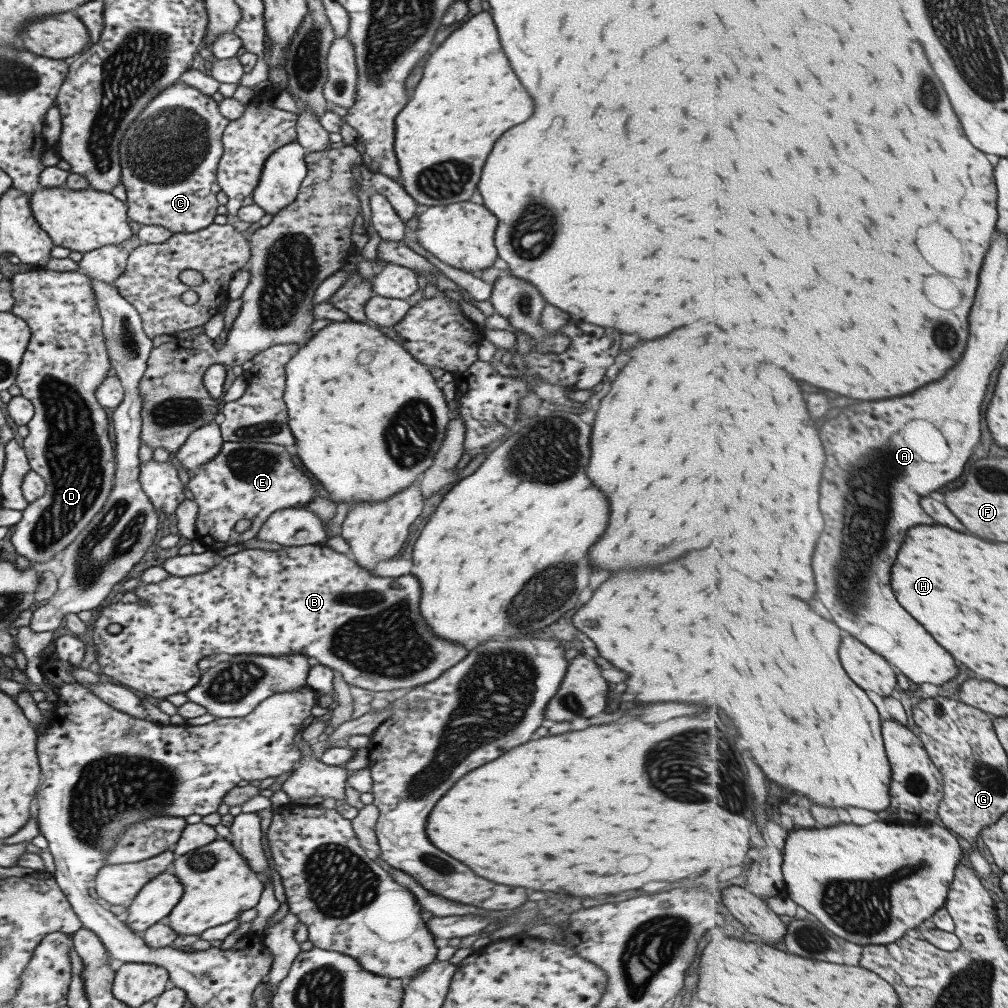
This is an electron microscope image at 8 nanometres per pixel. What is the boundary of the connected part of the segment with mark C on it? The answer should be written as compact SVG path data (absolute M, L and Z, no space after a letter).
M184 83L158 94L138 114L118 146L129 220L139 226L156 224L172 234L210 226L219 206L217 166L224 152L222 136L228 123L212 97Z

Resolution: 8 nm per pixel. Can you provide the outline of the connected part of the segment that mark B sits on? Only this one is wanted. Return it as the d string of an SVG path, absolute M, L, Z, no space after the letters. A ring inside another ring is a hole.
M322 543L306 546L284 546L280 550L242 550L228 557L220 557L214 567L210 567L206 572L194 574L192 576L172 576L158 584L140 584L134 590L141 602L122 603L116 599L100 610L100 616L96 618L94 629L89 630L89 637L94 641L94 650L98 654L98 664L106 676L120 682L120 685L128 687L130 690L138 690L155 698L166 699L172 694L186 694L191 688L201 680L198 661L202 658L212 658L215 654L260 654L282 658L290 654L304 654L307 658L316 658L318 662L332 670L342 673L344 681L348 685L366 688L374 692L387 690L392 692L396 688L414 688L418 684L426 684L436 680L444 670L452 668L456 662L460 662L466 656L464 646L456 646L452 642L442 642L434 638L434 634L428 630L426 622L422 620L418 612L418 600L420 600L420 586L418 580L412 575L400 576L399 578L384 578L382 576L372 576L371 572L360 567L354 559L346 554L336 552L332 548ZM119 624L122 630L118 633L108 632L108 626Z

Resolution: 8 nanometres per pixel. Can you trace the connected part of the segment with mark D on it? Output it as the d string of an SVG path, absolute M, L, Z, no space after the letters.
M36 268L23 273L15 274L10 280L12 283L12 296L14 296L14 306L12 313L24 319L31 330L31 338L18 367L15 384L19 386L21 395L27 398L34 405L34 416L28 422L27 427L29 434L25 438L19 438L21 445L24 447L28 464L30 468L37 472L46 483L46 492L30 502L22 511L22 518L18 525L13 526L13 534L10 536L11 542L19 556L24 556L30 563L47 563L59 555L70 545L70 543L90 524L92 518L104 506L110 491L115 482L115 456L112 450L112 444L108 437L108 416L104 407L96 398L96 391L102 384L102 381L108 377L108 370L111 368L110 359L106 352L105 336L102 334L103 320L98 310L98 302L96 302L96 294L92 288L92 279L80 270L74 272L55 271L46 268Z

